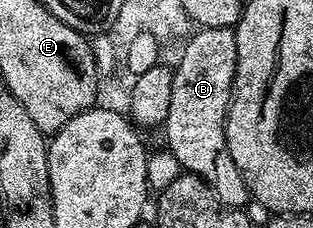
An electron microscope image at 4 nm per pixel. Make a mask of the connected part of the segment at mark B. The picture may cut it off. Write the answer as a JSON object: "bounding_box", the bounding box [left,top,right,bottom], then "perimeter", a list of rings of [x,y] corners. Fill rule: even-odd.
{"bounding_box":[163,27,251,208],"perimeter":[[[203,27],[194,32],[194,35],[185,43],[185,52],[182,53],[181,60],[173,67],[171,109],[163,124],[164,146],[175,155],[182,172],[197,175],[213,190],[215,197],[223,201],[223,205],[244,208],[251,196],[239,169],[235,169],[235,161],[231,161],[231,153],[227,149],[225,136],[225,118],[229,108],[229,98],[233,92],[237,64],[237,46],[235,45],[237,32],[231,27]]]}

